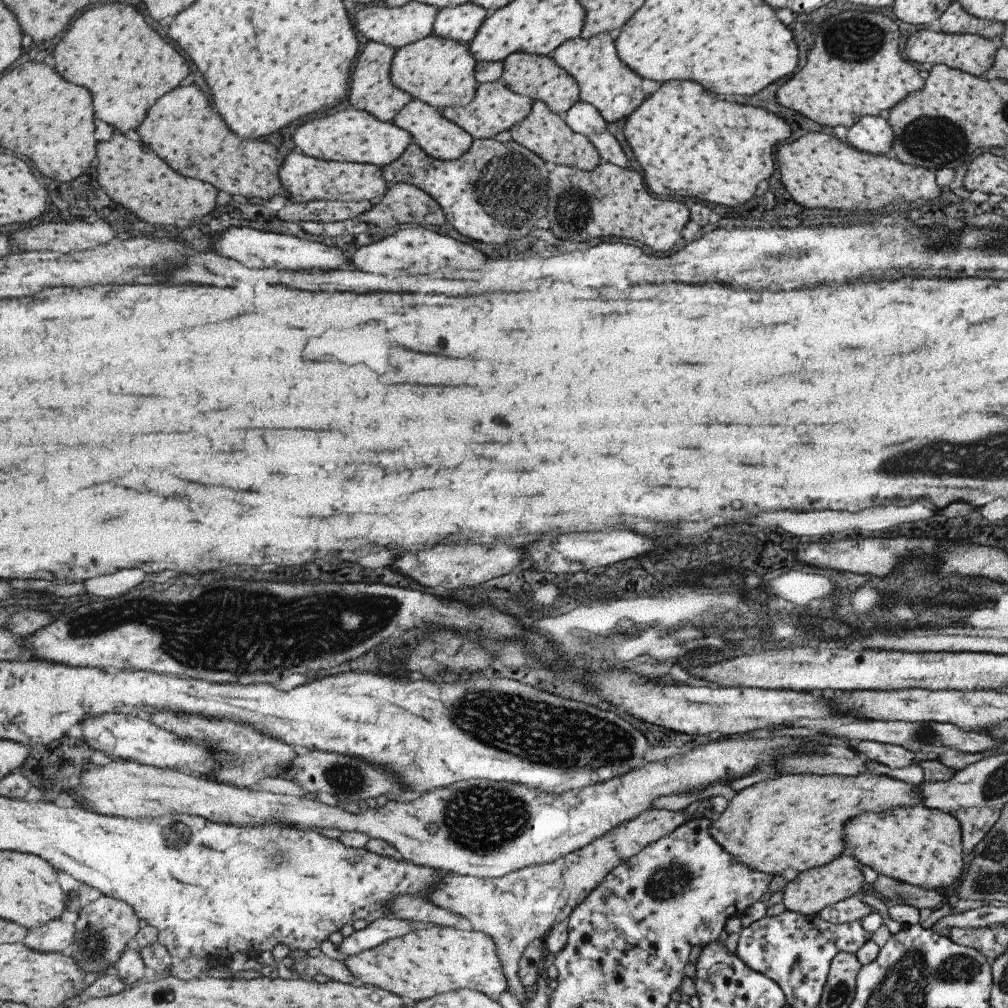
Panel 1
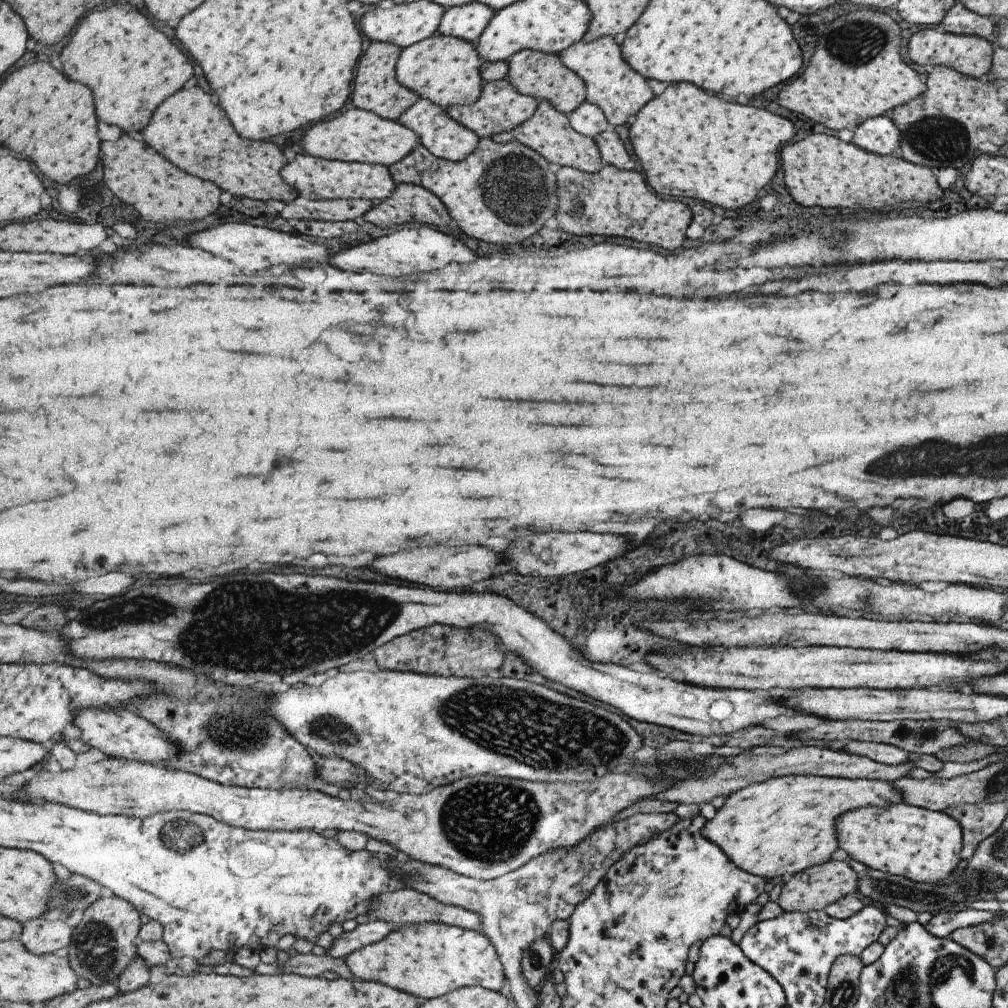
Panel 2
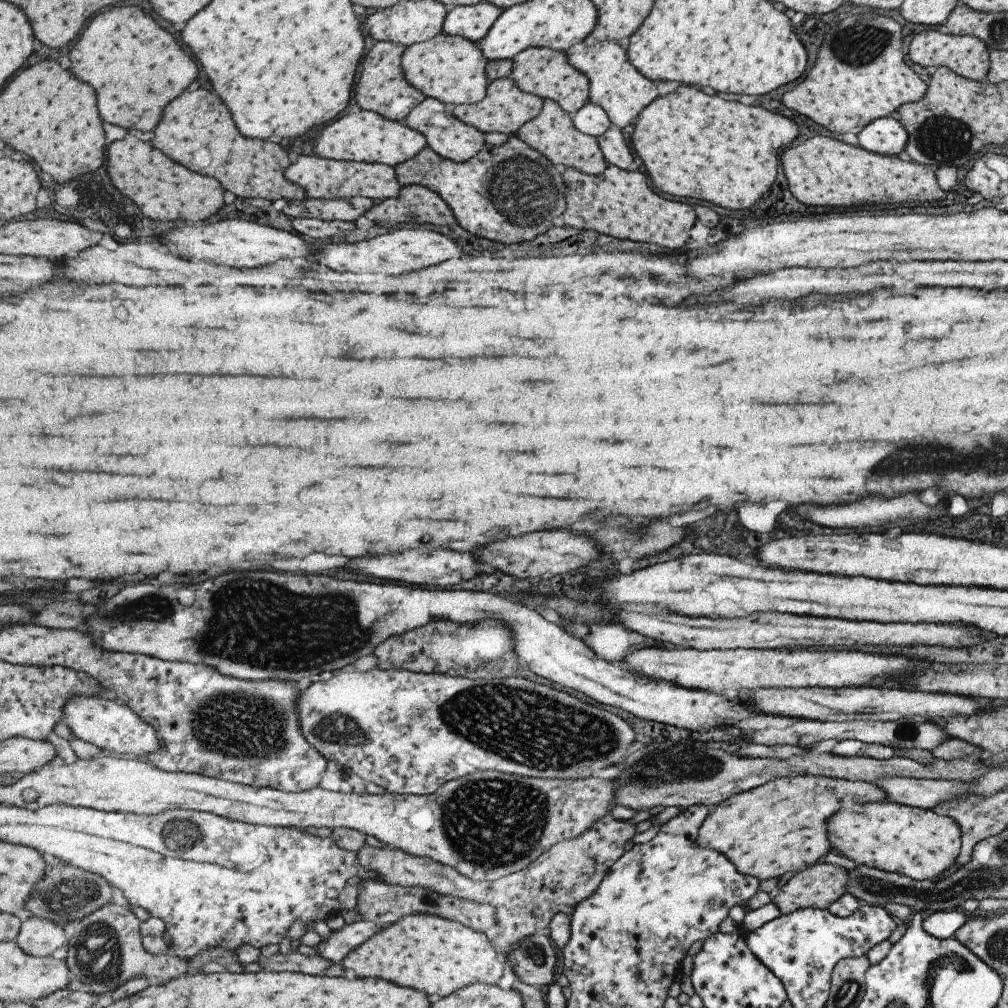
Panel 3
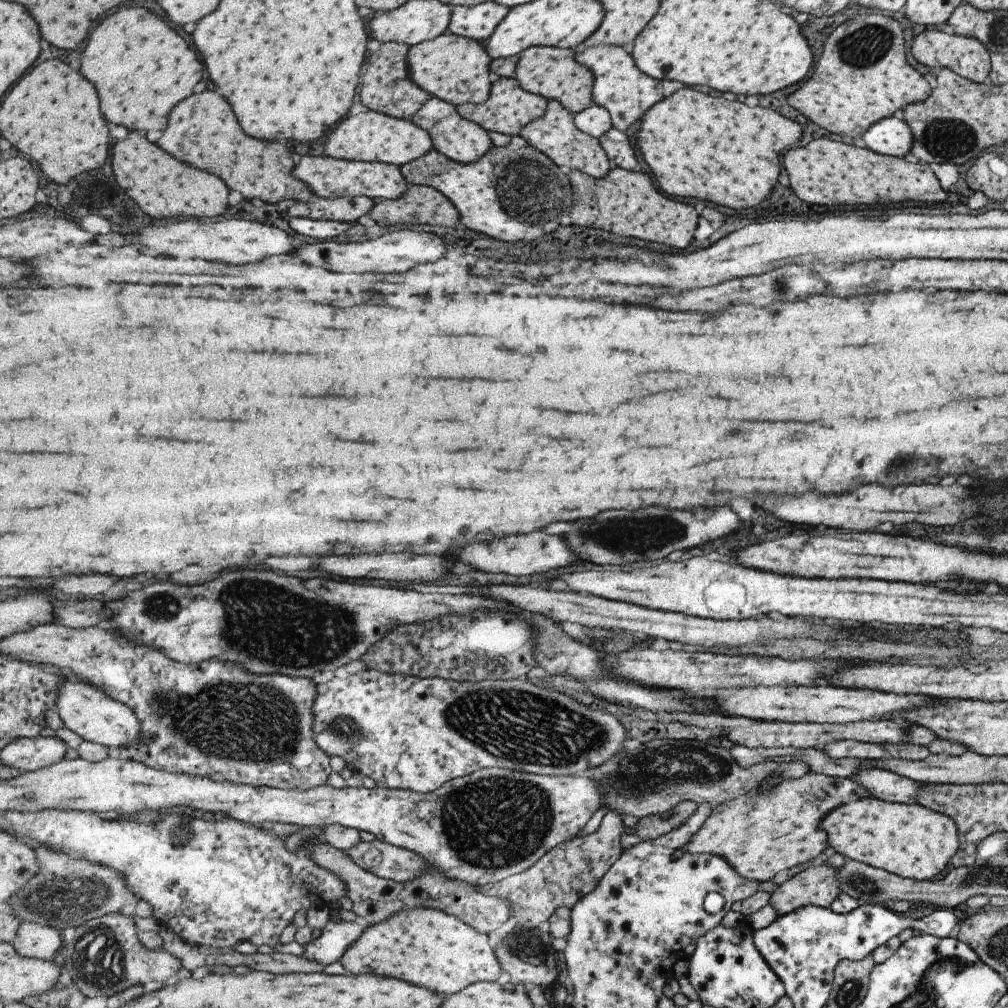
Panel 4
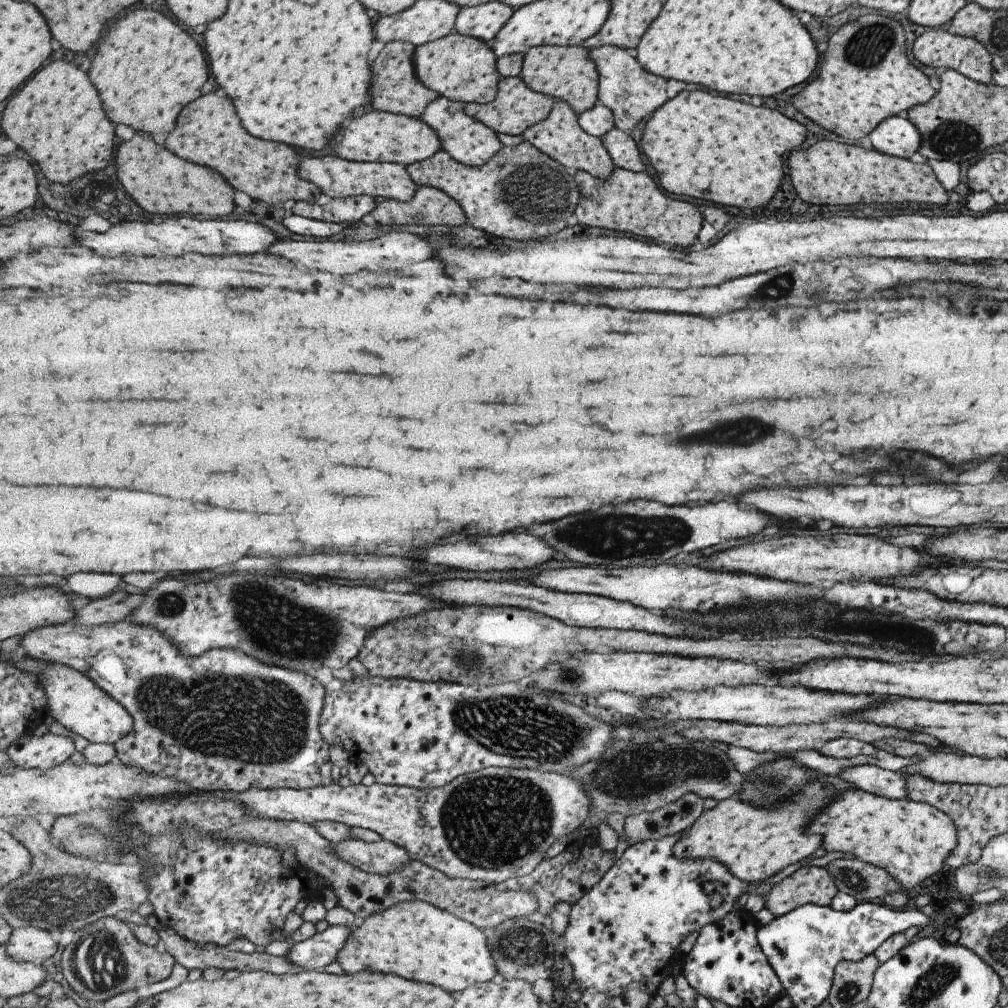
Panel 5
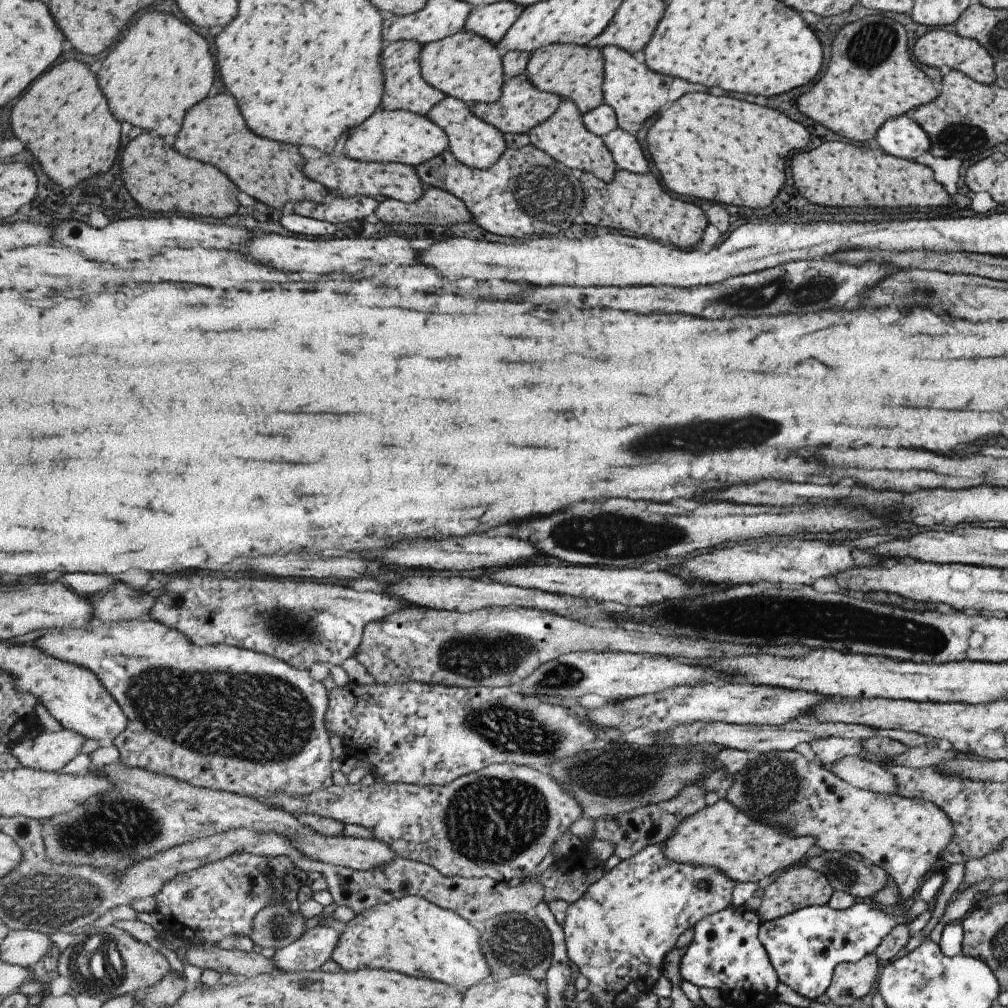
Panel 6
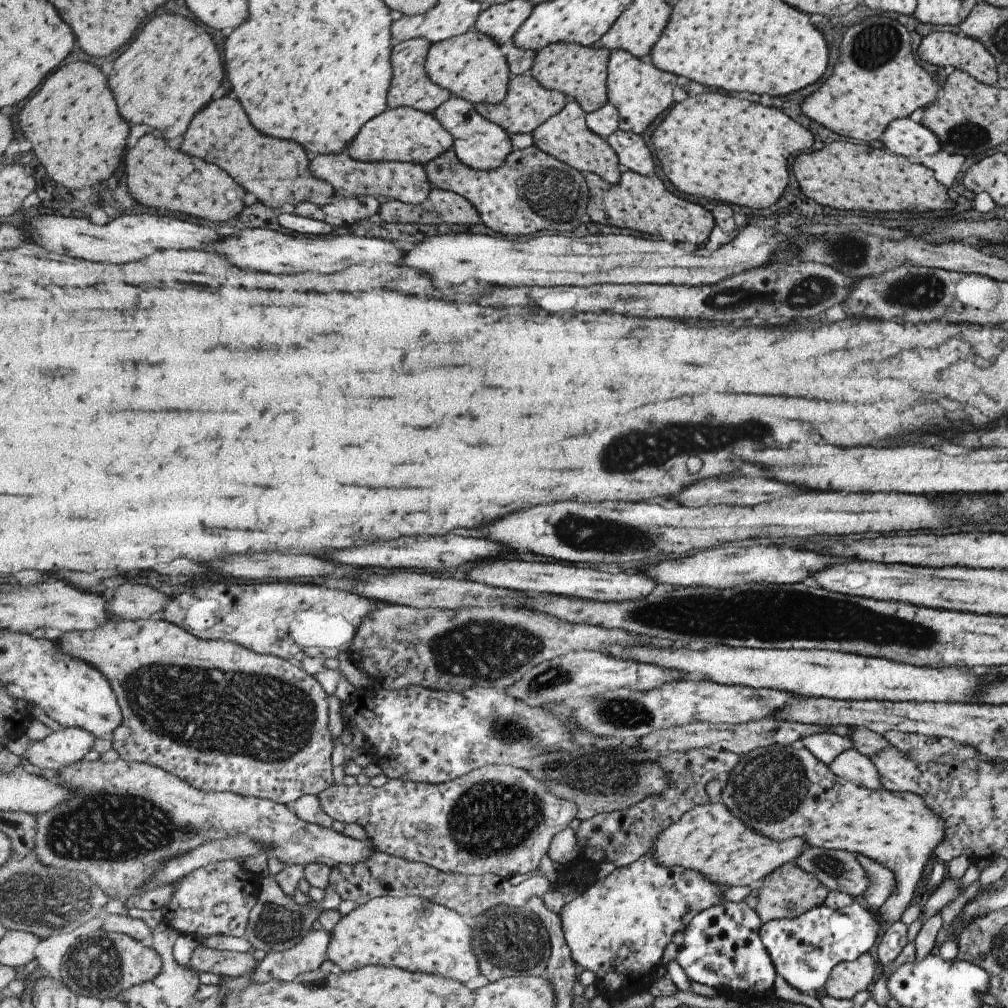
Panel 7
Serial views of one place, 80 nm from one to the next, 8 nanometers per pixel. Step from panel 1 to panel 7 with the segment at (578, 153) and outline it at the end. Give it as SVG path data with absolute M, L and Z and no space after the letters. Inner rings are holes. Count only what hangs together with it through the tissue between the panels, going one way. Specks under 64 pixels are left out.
M569 99L567 106L547 122L544 122L537 130L534 130L533 144L550 155L556 156L564 163L574 166L576 169L595 173L605 182L615 184L622 176L622 169L618 166L618 158L615 151L609 146L606 139L602 139L586 125L586 112L579 102Z

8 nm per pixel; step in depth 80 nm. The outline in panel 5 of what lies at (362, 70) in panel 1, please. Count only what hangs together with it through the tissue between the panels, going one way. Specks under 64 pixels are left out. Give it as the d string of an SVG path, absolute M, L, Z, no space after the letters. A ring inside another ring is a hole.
M393 41L385 46L379 58L373 62L375 82L373 82L373 109L395 114L420 117L427 107L440 96L421 82L415 66L415 51L417 46L412 42Z

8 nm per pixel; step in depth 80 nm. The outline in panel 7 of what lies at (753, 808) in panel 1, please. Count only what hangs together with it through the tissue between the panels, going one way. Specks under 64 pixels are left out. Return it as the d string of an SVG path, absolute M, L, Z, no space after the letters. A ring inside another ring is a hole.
M719 801L695 806L655 838L653 858L659 866L681 866L703 874L723 887L749 886L767 877L775 868L794 862L806 843L794 837L783 841L765 838L748 828Z

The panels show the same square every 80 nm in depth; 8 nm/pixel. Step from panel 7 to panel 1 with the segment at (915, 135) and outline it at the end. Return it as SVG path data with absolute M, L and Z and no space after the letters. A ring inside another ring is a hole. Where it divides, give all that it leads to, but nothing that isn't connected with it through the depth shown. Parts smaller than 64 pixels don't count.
M879 115L856 119L846 133L849 146L874 155L890 154L892 138L892 128Z

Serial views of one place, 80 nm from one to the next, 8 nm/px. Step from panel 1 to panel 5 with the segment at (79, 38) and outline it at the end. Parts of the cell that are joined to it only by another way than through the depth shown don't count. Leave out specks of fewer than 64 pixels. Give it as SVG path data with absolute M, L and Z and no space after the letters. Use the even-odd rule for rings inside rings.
M135 10L119 20L101 42L91 80L103 94L107 116L151 134L169 134L181 110L197 100L209 80L209 62L199 42L157 10Z

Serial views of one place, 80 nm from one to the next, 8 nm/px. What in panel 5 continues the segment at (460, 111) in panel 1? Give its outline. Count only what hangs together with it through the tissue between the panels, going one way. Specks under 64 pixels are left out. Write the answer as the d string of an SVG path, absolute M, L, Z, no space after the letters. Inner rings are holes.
M502 77L499 94L492 103L466 104L466 111L479 122L484 122L497 133L524 134L531 126L549 118L557 99L551 95L533 90L523 77Z

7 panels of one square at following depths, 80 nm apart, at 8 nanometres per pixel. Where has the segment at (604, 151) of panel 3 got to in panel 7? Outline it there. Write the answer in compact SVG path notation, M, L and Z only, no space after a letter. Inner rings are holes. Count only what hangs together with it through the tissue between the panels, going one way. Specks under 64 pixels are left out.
M617 129L612 132L606 141L615 151L618 158L618 166L622 170L647 176L652 174L653 158L641 139L641 135Z

